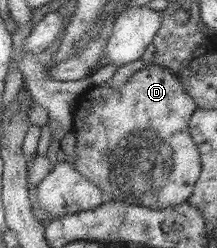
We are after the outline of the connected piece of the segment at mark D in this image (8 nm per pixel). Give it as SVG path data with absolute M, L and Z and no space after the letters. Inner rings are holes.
M147 64L129 75L121 87L90 85L77 97L75 107L75 156L68 159L73 169L94 183L105 199L153 210L173 208L188 199L200 173L199 149L189 131L189 118L197 107L165 67Z

